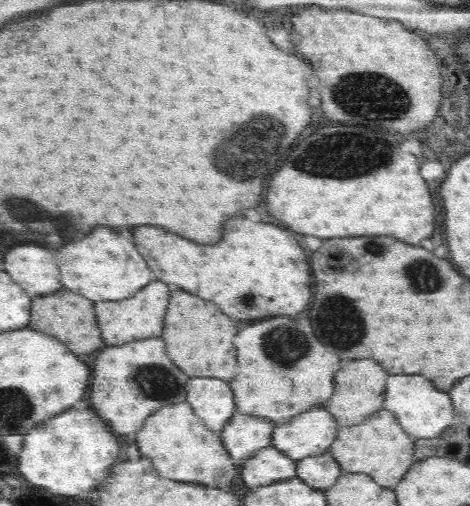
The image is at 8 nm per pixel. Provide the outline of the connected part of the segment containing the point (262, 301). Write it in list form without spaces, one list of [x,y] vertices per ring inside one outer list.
[[[232,218],[224,224],[224,238],[216,246],[202,246],[191,240],[184,240],[172,232],[156,226],[134,228],[134,240],[138,252],[148,262],[154,280],[191,292],[204,300],[212,300],[224,314],[236,320],[258,320],[270,316],[294,316],[310,304],[312,298],[311,268],[304,249],[298,245],[294,235],[274,224],[254,224],[248,218]]]

